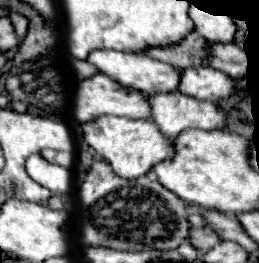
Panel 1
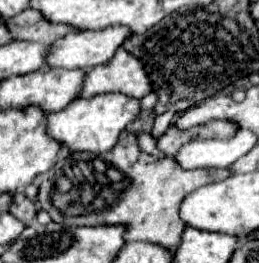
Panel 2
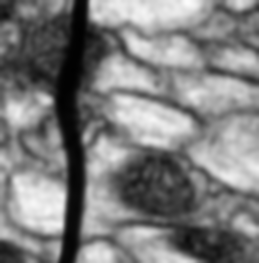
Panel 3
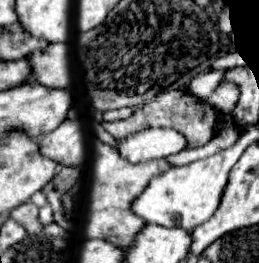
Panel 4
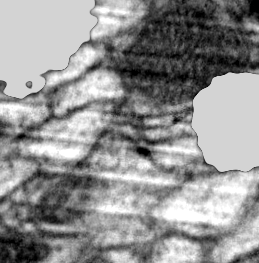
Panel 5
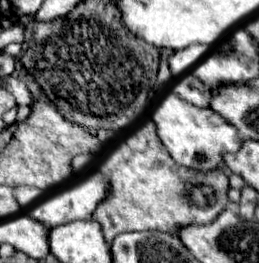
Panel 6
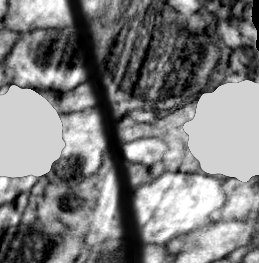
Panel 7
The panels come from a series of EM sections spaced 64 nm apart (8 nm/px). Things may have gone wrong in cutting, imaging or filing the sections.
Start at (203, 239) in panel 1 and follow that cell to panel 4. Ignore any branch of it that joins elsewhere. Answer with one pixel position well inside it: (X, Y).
(27, 215)

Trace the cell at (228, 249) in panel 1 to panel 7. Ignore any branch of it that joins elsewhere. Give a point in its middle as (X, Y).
(6, 218)

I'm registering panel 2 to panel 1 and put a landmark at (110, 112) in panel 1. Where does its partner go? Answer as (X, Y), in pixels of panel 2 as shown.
(123, 85)

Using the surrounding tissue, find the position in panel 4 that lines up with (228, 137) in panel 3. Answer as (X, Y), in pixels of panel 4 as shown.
(24, 148)

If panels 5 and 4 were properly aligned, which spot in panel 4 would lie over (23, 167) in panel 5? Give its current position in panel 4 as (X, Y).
(37, 171)

